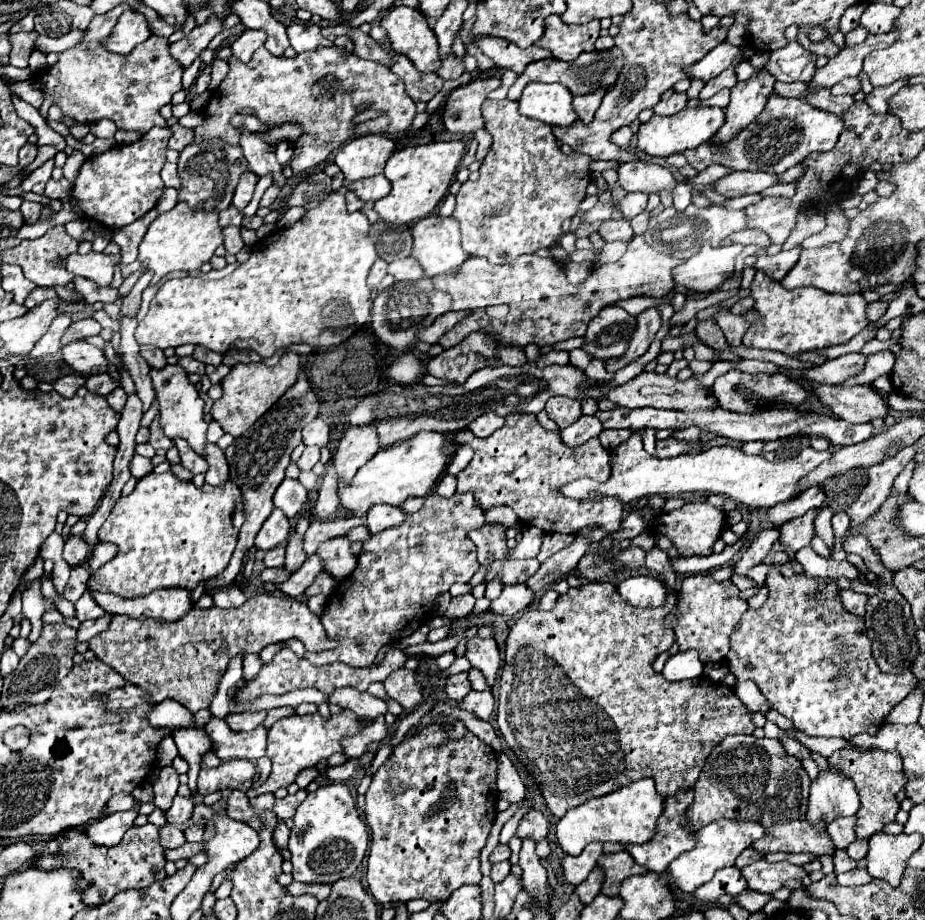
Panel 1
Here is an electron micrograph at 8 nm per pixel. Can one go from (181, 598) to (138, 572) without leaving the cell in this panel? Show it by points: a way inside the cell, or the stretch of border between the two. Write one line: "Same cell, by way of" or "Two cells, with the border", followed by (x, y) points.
Two cells, with the border (88, 588), (95, 588), (99, 591), (112, 593), (124, 598), (145, 596), (155, 592), (155, 589), (173, 587), (185, 588), (191, 592)

